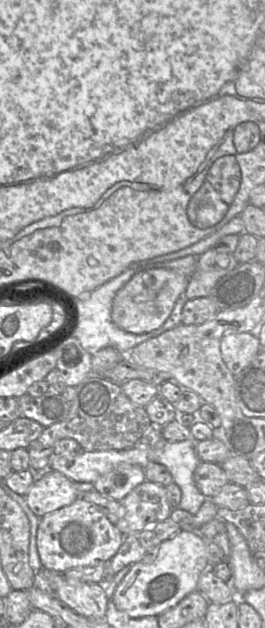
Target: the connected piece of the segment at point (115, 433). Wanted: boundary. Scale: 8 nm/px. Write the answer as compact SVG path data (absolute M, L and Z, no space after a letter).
M89 374L76 386L76 396L71 408L60 422L43 429L40 436L28 447L29 469L48 468L54 445L63 438L76 440L79 447L88 451L122 450L138 445L141 437L154 426L145 407L133 403L121 389L121 385L101 375Z

